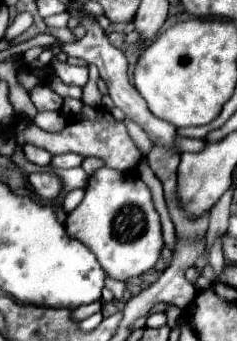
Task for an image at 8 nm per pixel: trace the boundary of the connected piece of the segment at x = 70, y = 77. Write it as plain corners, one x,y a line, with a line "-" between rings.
53,53
53,59
49,61
53,73
67,85
79,85
83,87
87,83
87,69
85,67
73,67
69,63
63,63
57,59
57,53

